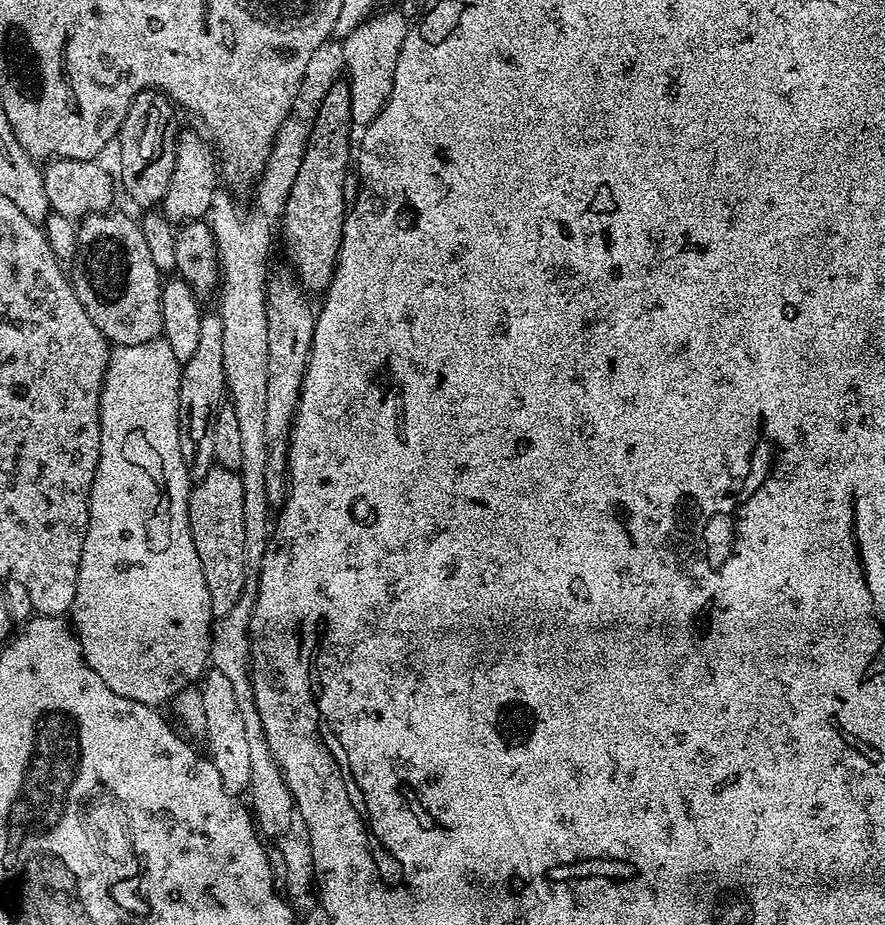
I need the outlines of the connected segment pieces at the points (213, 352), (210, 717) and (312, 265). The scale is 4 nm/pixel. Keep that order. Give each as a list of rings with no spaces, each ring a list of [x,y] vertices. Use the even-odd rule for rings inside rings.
[[[205,314],[202,318],[202,338],[194,355],[180,370],[180,398],[182,401],[182,428],[186,433],[184,450],[188,471],[193,481],[199,482],[212,471],[216,461],[215,427],[219,410],[226,403],[228,384],[223,370],[223,322],[219,315]]]
[[[209,667],[199,685],[202,694],[202,710],[206,714],[203,731],[208,734],[207,755],[218,766],[218,774],[222,777],[222,786],[231,796],[239,797],[247,793],[250,786],[249,741],[246,738],[245,723],[238,711],[237,699],[234,698],[233,687],[225,675],[216,668]],[[241,792],[241,793],[240,793]]]
[[[340,78],[336,80],[328,89],[324,92],[324,97],[320,96],[318,100],[318,107],[316,109],[316,121],[313,124],[313,130],[307,141],[307,148],[305,150],[305,158],[302,162],[300,171],[298,171],[297,181],[294,182],[293,189],[290,190],[289,198],[284,203],[282,225],[286,230],[286,236],[290,242],[288,252],[292,255],[292,258],[296,264],[296,270],[300,274],[298,277],[299,283],[303,285],[309,293],[315,294],[315,292],[323,293],[325,289],[332,283],[332,276],[336,273],[336,257],[340,255],[340,239],[344,236],[344,217],[346,215],[346,204],[344,208],[344,183],[348,180],[348,163],[353,163],[354,152],[352,156],[352,132],[354,133],[354,125],[352,122],[352,106],[351,106],[351,84],[347,79]]]

